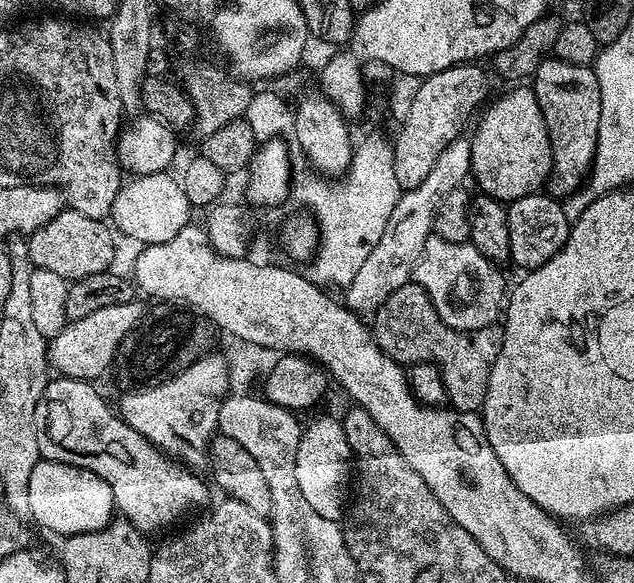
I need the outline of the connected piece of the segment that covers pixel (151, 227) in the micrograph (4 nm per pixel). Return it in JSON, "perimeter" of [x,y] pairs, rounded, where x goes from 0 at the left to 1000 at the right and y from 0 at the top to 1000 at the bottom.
{"perimeter":[[[267,295],[241,297],[213,302],[197,312],[177,352],[175,384],[226,422],[262,417],[281,403],[301,381],[303,353],[287,324],[285,312],[276,302],[274,305],[268,302]]]}

